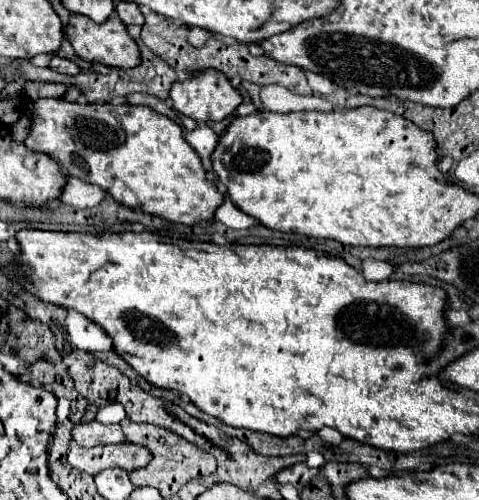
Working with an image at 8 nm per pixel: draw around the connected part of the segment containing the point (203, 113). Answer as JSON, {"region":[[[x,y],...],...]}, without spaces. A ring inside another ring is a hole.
{"region":[[[199,71],[197,75],[189,77],[187,81],[177,81],[171,87],[171,95],[169,95],[173,109],[177,109],[179,113],[205,123],[205,121],[221,121],[225,117],[229,117],[235,107],[241,103],[241,95],[237,93],[237,89],[231,87],[229,79],[225,75],[221,75],[221,71]]]}

